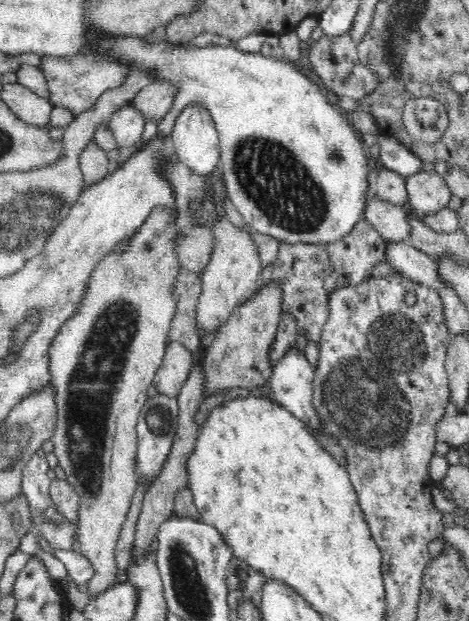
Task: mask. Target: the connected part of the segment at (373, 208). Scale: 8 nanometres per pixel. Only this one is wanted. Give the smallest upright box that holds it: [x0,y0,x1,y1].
[365,195,413,245]

